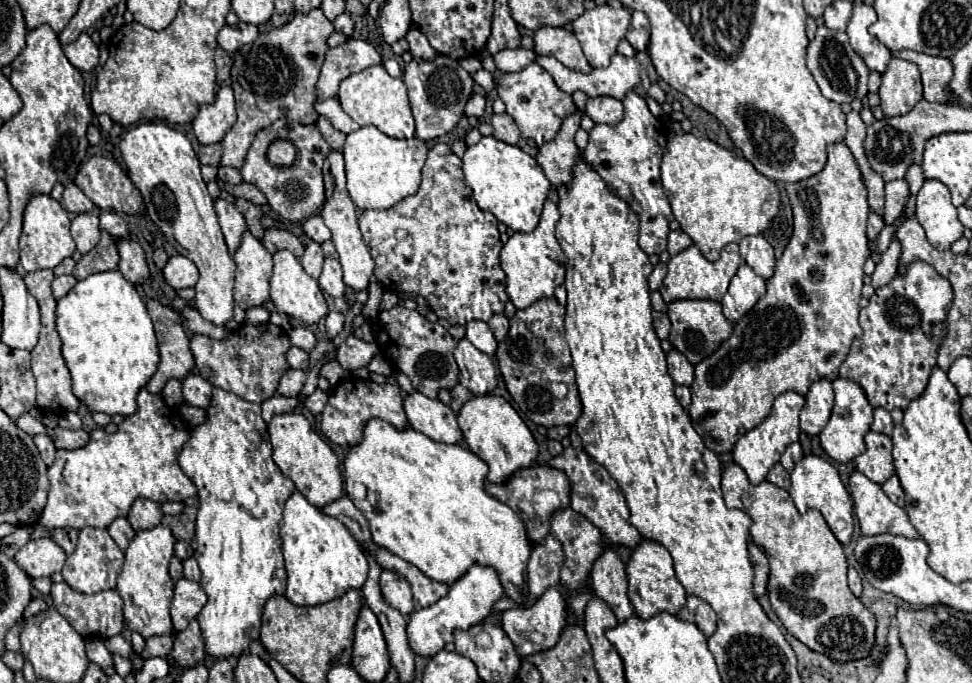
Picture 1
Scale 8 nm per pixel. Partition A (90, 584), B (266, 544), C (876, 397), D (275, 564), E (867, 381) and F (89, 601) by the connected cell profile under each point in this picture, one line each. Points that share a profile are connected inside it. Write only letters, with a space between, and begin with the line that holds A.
A
B D
C E
F

